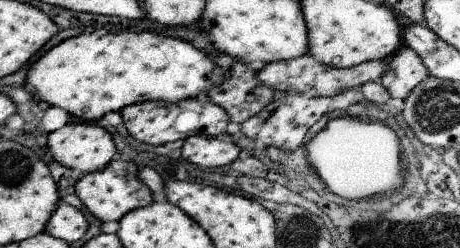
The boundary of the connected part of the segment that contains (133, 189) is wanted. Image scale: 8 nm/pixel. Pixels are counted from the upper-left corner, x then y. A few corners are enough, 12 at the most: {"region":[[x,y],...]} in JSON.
{"region":[[115,161],[75,183],[101,222],[152,203],[140,163]]}

